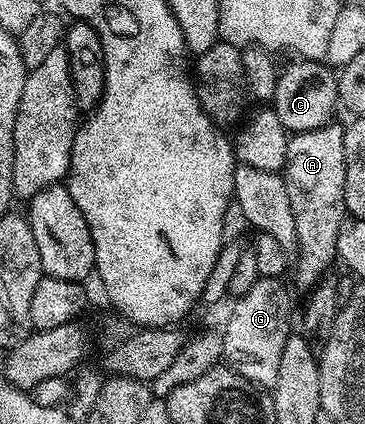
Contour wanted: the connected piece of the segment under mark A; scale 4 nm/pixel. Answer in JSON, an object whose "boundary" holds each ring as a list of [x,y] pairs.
{"boundary":[[[333,121],[325,127],[295,132],[288,140],[286,161],[282,170],[286,193],[290,193],[290,209],[294,212],[294,230],[296,237],[296,254],[294,256],[294,271],[296,267],[296,283],[303,289],[315,287],[318,280],[329,274],[328,267],[337,262],[336,246],[338,245],[338,229],[342,229],[346,218],[344,205],[344,186],[346,185],[346,145],[344,144],[343,126]]]}

